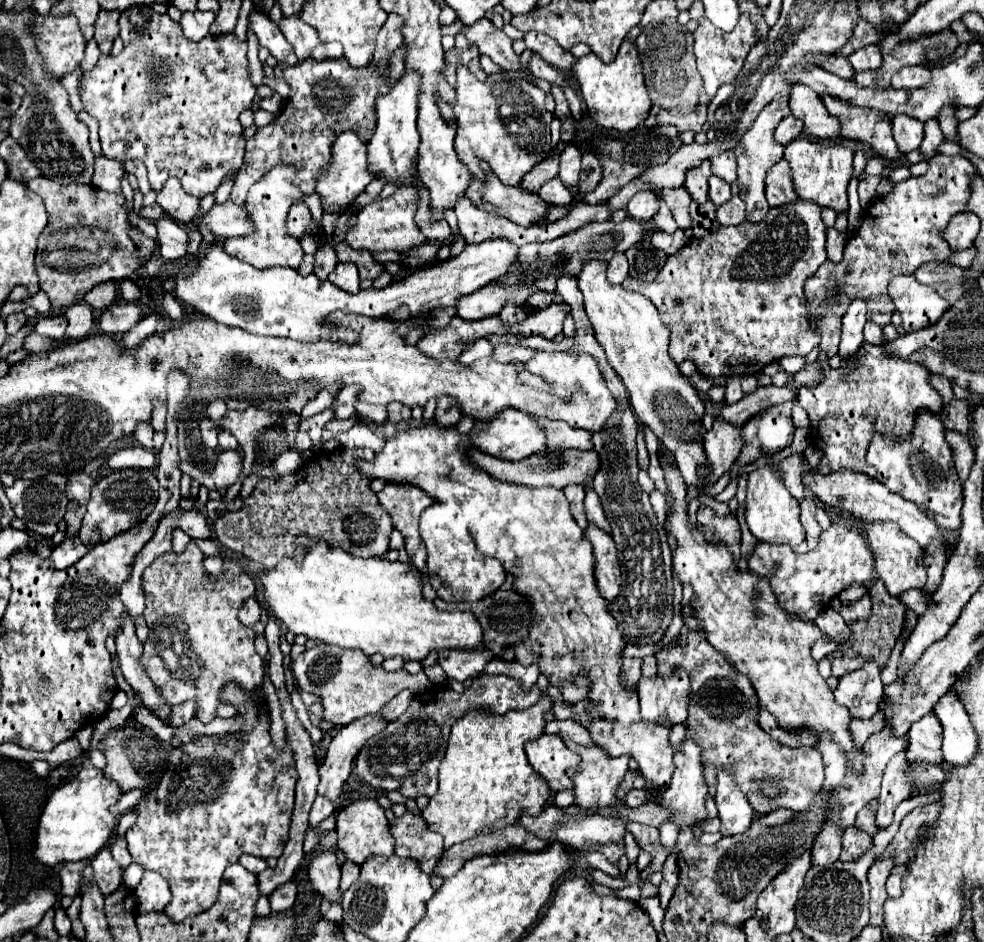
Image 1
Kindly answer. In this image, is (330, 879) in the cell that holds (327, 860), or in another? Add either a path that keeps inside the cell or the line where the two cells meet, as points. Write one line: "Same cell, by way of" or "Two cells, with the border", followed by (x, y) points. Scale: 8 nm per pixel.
Same cell, by way of (326, 870)

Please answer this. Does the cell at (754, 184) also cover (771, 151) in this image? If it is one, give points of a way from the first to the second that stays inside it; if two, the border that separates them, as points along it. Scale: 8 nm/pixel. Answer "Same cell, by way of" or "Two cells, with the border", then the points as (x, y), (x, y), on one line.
Same cell, by way of (757, 164)

